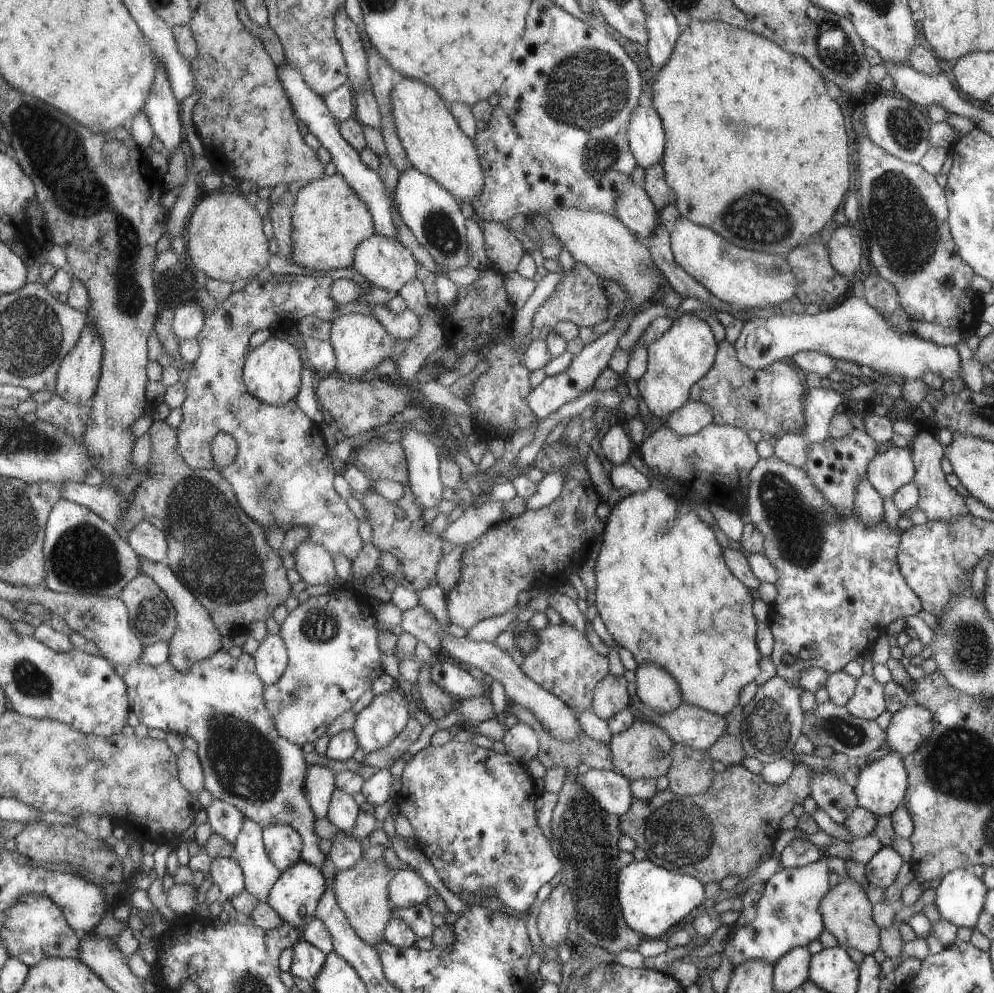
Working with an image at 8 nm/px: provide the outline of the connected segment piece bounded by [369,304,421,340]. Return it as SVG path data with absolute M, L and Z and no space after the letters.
M375 304L369 308L386 330L397 340L411 340L421 330L421 318L413 310L408 309L397 316L385 304Z

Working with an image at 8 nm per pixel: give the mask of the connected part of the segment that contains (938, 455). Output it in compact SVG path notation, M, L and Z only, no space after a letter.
M921 430L921 432L913 438L910 454L912 455L914 465L912 482L918 491L916 505L925 513L927 521L943 520L943 522L951 522L951 520L959 520L961 516L967 516L969 511L965 506L965 499L961 498L961 496L945 482L945 474L941 471L940 466L941 459L944 457L944 450L936 438L931 436L929 432Z

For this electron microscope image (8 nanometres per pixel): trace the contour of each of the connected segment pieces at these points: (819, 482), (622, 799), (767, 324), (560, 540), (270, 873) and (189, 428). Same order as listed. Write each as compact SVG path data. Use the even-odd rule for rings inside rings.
M854 428L851 434L841 440L825 440L821 444L809 443L803 469L819 488L819 492L827 498L827 504L831 504L839 516L845 516L854 509L854 493L858 487L859 476L866 478L865 468L873 456L877 456L874 438Z
M577 769L577 784L591 794L599 806L611 815L621 816L629 810L633 796L630 782L609 769Z
M864 298L842 299L836 305L829 308L822 308L817 314L773 314L767 318L749 318L744 321L744 324L739 330L739 335L734 343L736 358L747 368L752 370L760 370L767 367L769 364L776 361L793 357L799 351L814 351L827 356L834 357L836 360L849 360L852 362L852 368L857 369L857 366L868 366L877 370L879 374L897 374L903 379L919 379L923 372L933 372L939 374L943 381L947 382L959 378L960 361L957 352L957 347L954 346L937 346L929 340L923 340L912 334L899 334L895 332L890 325L879 316L879 312L875 312L870 305L866 304Z
M553 442L545 446L533 466L545 473L571 466L563 476L559 496L538 510L527 510L517 518L502 521L480 538L466 545L461 560L462 576L448 593L451 624L471 630L486 619L507 614L519 602L521 592L535 587L562 588L570 574L580 570L588 547L605 531L604 521L594 514L601 500L588 476L586 464L577 449ZM578 516L583 517L579 521Z
M245 818L243 829L234 843L233 858L245 872L247 891L266 903L282 871L268 856L263 836L264 829L255 820Z
M316 275L316 276L298 276L293 282L289 282L289 280L285 280L285 282L277 282L277 280L251 280L242 290L239 292L230 293L226 299L222 300L220 303L215 304L215 308L207 316L207 320L205 320L205 326L203 326L203 330L198 335L197 340L199 340L199 344L201 346L201 355L195 363L191 364L191 370L188 376L188 381L186 384L187 390L187 398L182 406L182 411L184 413L184 419L182 423L178 427L178 438L180 444L180 451L184 456L184 460L191 466L193 469L212 469L216 467L217 469L222 470L223 476L226 480L231 484L231 487L234 489L236 496L241 504L245 513L257 522L257 524L261 524L263 528L267 531L267 538L269 538L271 526L275 526L277 528L282 529L284 532L287 528L293 526L305 526L308 530L307 532L307 540L313 540L315 544L321 544L321 546L325 546L329 552L331 552L334 557L335 554L339 554L339 552L343 552L343 556L345 560L349 563L352 563L359 554L361 554L361 550L363 550L363 538L361 538L361 534L359 534L359 518L351 512L351 508L349 508L349 504L347 504L346 498L343 496L339 496L339 492L335 490L335 478L337 478L337 472L335 472L335 466L333 466L333 460L331 460L331 456L329 456L329 446L327 446L327 442L325 442L325 436L323 436L323 432L321 432L321 424L315 423L301 408L299 408L299 404L297 404L296 400L291 400L290 403L283 404L281 406L275 406L271 404L267 404L252 396L247 390L247 384L244 378L244 367L247 361L247 354L251 351L249 348L249 338L257 332L257 330L268 329L270 332L275 334L280 334L282 331L289 331L293 327L297 327L298 323L307 316L314 315L319 316L319 318L323 318L326 322L333 323L337 318L337 302L331 298L331 286L333 286L333 282L335 282L334 275Z

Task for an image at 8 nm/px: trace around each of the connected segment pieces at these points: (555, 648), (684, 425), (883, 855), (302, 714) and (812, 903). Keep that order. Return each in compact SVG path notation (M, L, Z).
M559 622L548 624L542 630L535 630L539 638L539 646L525 654L523 652L522 668L527 675L559 698L570 710L591 709L594 688L609 672L609 661L605 656L599 656L589 644L585 633L579 632L573 625Z
M689 399L678 411L669 414L663 422L679 436L689 436L712 423L711 418L713 418L713 412L707 404Z
M881 846L865 864L865 878L871 886L886 889L895 880L901 856L890 846Z
M335 590L327 596L310 596L280 624L279 634L286 641L290 664L279 683L266 686L265 696L267 708L274 713L275 723L283 738L301 747L303 744L315 743L343 712L353 708L353 704L373 688L375 680L385 674L375 605L372 599L360 600L345 592L336 594Z
M824 854L815 862L796 868L780 868L764 884L751 922L739 927L725 944L721 953L729 957L732 968L749 960L763 960L772 966L789 951L807 947L825 928L821 922L821 898L830 891L827 885L829 870L825 860L832 858Z

